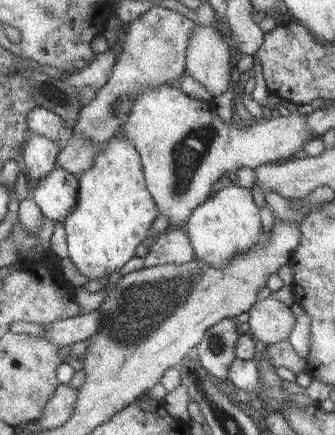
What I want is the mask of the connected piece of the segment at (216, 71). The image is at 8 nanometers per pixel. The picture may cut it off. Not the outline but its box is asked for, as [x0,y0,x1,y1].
[185,25,230,100]

